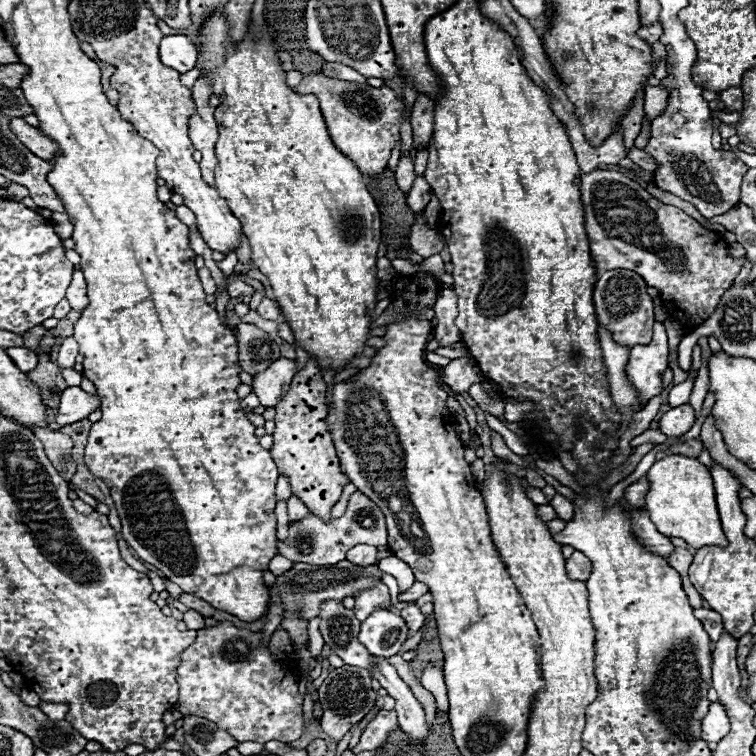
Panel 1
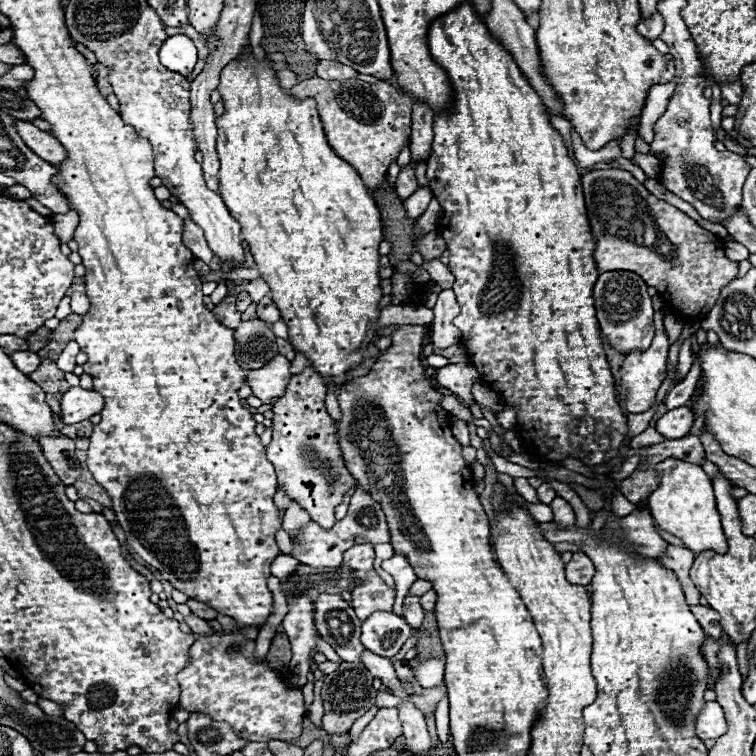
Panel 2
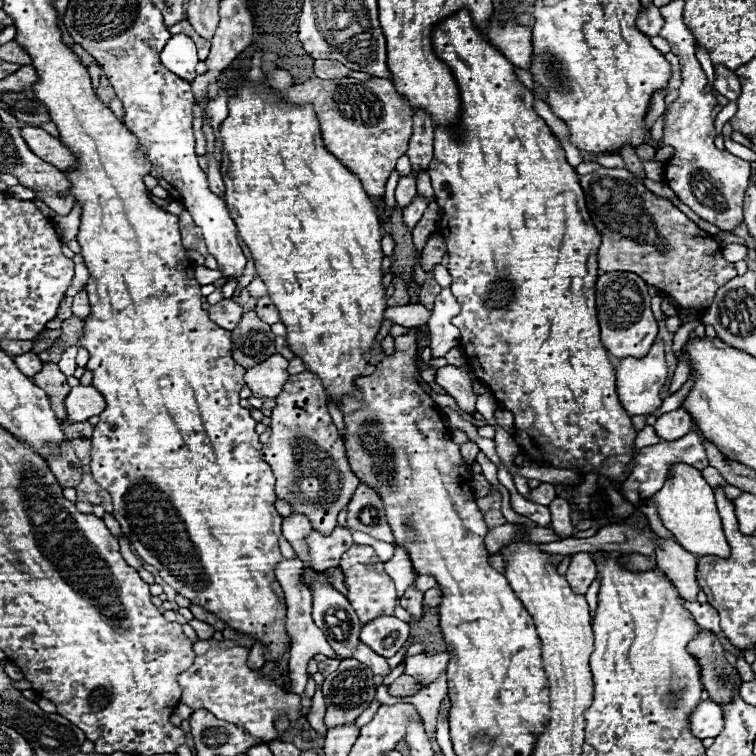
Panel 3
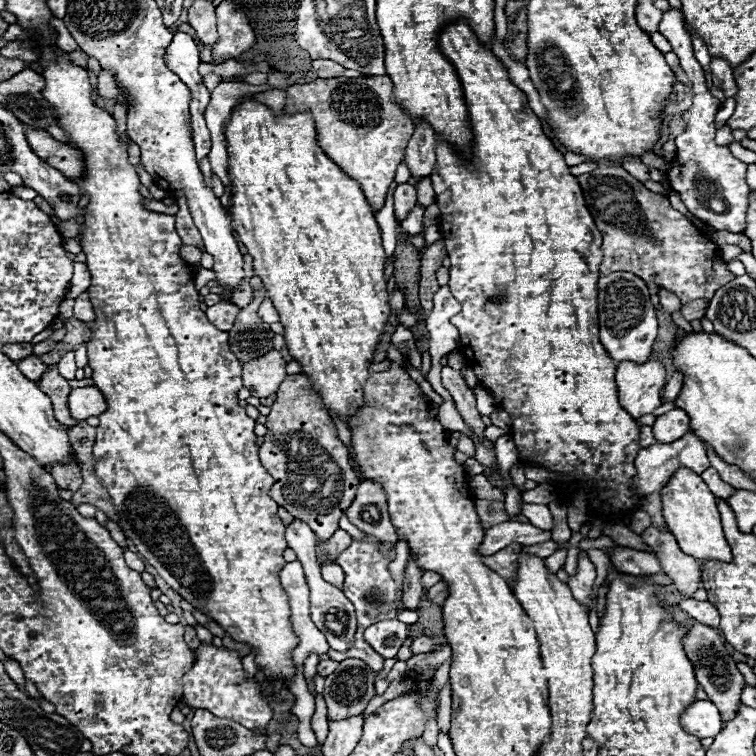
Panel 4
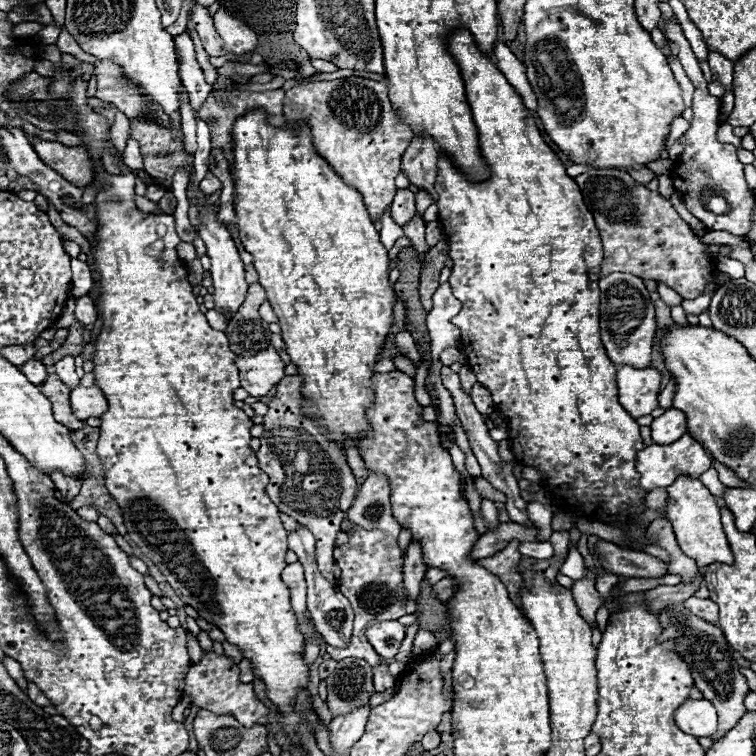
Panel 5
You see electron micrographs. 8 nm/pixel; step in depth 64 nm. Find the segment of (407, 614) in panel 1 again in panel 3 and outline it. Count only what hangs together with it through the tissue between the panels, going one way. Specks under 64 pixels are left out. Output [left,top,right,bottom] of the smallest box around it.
[400,584,422,620]

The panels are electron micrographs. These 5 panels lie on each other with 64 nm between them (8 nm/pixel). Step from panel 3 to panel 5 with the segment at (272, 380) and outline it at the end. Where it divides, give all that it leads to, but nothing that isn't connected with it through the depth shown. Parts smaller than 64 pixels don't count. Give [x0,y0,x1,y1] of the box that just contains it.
[234,346,284,398]

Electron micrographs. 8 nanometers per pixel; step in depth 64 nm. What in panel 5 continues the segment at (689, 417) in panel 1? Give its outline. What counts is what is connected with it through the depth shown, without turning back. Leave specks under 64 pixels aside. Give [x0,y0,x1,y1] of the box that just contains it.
[650,408,686,446]

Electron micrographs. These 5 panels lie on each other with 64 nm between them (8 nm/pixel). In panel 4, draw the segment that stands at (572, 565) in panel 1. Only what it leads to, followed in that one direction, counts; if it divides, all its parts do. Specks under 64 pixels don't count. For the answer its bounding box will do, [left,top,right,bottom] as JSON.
[568,552,596,612]

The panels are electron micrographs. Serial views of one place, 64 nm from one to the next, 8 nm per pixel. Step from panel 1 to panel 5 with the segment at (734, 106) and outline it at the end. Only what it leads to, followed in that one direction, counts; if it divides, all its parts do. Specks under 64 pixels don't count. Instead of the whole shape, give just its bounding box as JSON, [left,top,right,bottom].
[708,52,732,90]

